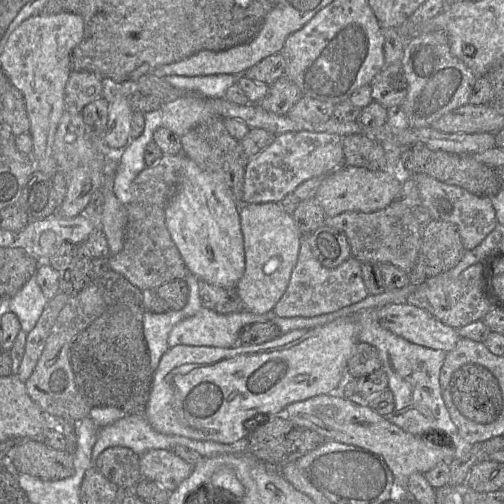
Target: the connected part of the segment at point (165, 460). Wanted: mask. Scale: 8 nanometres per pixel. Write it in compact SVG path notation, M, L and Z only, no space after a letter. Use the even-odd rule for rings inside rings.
M151 449L139 455L139 461L143 479L155 482L170 493L190 476L194 467L164 449Z

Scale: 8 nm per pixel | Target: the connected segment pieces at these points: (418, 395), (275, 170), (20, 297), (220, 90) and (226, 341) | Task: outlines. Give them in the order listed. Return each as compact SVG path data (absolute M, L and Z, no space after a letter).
M408 284L400 289L387 290L382 294L368 295L362 301L344 307L331 314L331 321L341 316L351 317L358 328L358 340L375 347L380 356L382 369L388 377L388 388L394 395L395 407L388 419L404 431L426 437L429 442L442 445L445 440L458 437L456 425L445 407L439 382L440 370L447 352L414 344L383 328L377 319L377 310L391 304L407 303L408 296L418 285Z
M311 131L282 133L262 152L248 159L245 167L243 203L280 203L304 181L325 177L344 165L341 136Z
M36 273L9 301L5 301L4 308L16 314L21 330L28 333L37 324L49 299L41 291Z
M218 74L184 77L171 75L164 77L172 86L188 90L205 98L225 98L227 89L237 82L237 76Z
M202 307L195 315L178 322L171 330L168 338L168 346L177 345L212 346L229 348L238 344L239 334L244 326L264 322L273 317L272 312L256 314L249 311L221 314L206 307Z

